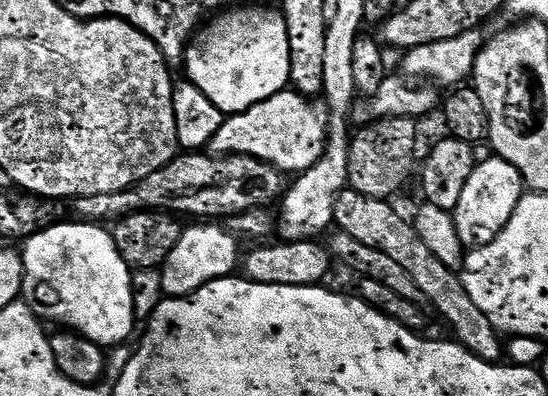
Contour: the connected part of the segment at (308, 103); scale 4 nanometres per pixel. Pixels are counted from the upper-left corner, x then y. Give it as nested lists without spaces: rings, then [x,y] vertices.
[[[285,91],[250,107],[245,113],[234,113],[225,116],[222,127],[218,127],[218,135],[214,135],[210,146],[216,155],[246,155],[259,161],[265,161],[285,175],[299,175],[305,173],[324,153],[324,144],[328,142],[328,117],[325,110],[320,109],[303,93]]]

